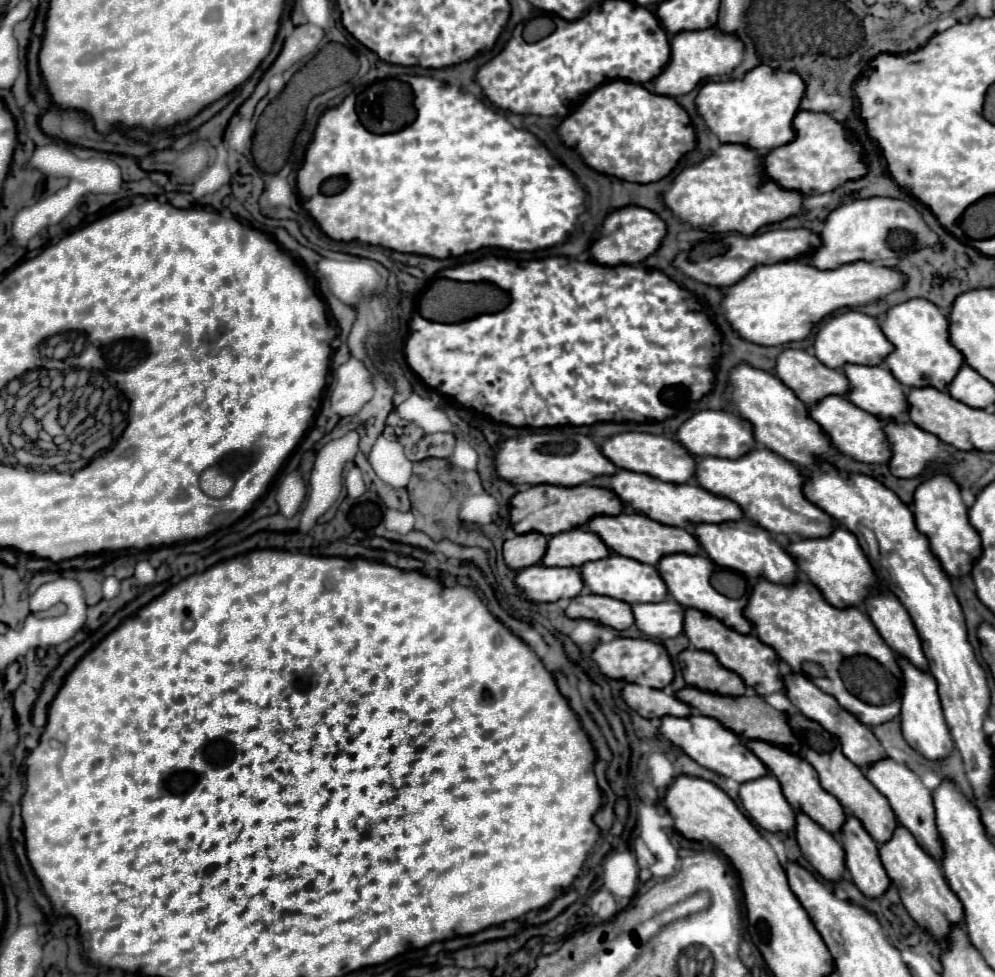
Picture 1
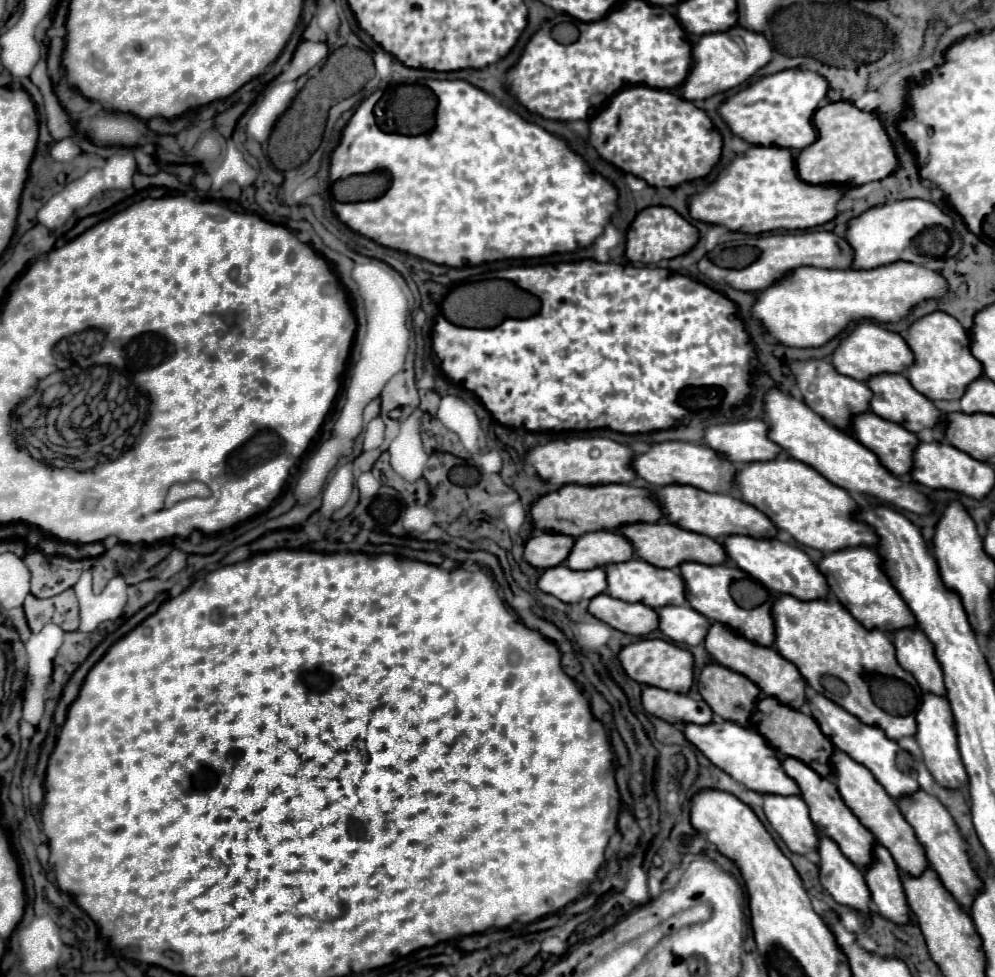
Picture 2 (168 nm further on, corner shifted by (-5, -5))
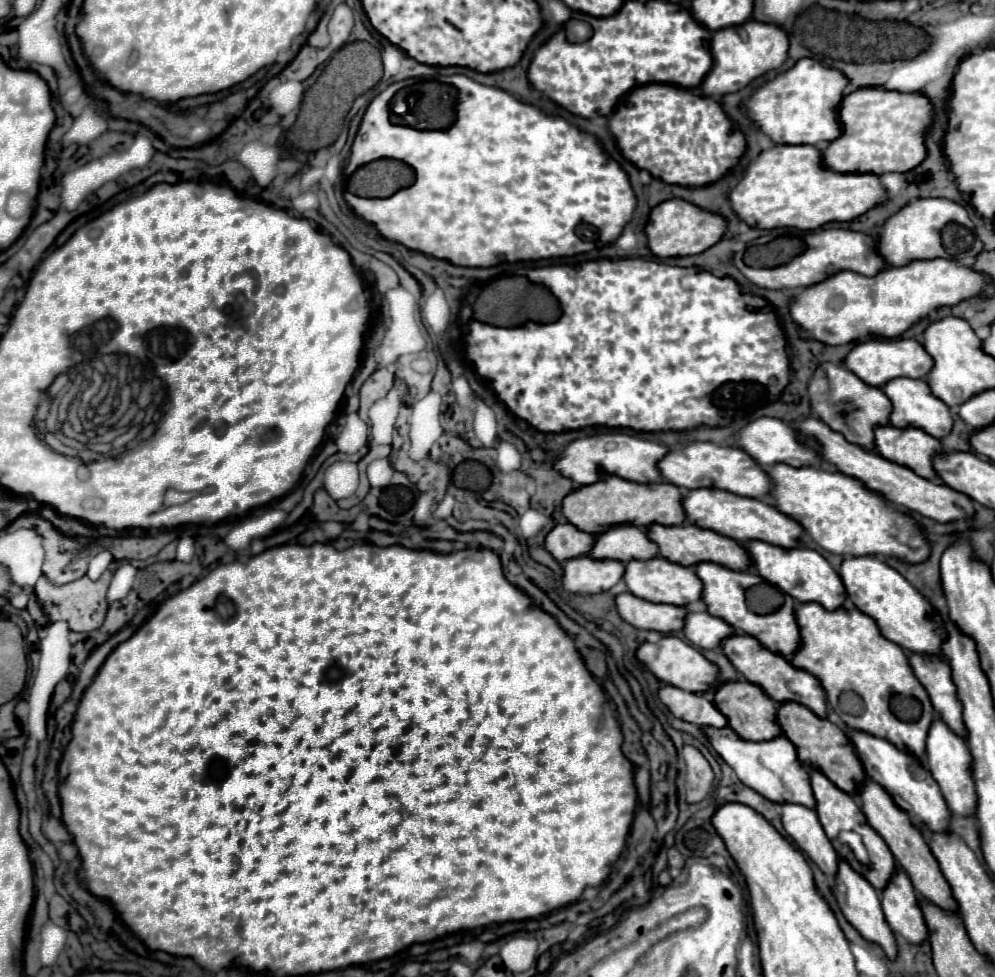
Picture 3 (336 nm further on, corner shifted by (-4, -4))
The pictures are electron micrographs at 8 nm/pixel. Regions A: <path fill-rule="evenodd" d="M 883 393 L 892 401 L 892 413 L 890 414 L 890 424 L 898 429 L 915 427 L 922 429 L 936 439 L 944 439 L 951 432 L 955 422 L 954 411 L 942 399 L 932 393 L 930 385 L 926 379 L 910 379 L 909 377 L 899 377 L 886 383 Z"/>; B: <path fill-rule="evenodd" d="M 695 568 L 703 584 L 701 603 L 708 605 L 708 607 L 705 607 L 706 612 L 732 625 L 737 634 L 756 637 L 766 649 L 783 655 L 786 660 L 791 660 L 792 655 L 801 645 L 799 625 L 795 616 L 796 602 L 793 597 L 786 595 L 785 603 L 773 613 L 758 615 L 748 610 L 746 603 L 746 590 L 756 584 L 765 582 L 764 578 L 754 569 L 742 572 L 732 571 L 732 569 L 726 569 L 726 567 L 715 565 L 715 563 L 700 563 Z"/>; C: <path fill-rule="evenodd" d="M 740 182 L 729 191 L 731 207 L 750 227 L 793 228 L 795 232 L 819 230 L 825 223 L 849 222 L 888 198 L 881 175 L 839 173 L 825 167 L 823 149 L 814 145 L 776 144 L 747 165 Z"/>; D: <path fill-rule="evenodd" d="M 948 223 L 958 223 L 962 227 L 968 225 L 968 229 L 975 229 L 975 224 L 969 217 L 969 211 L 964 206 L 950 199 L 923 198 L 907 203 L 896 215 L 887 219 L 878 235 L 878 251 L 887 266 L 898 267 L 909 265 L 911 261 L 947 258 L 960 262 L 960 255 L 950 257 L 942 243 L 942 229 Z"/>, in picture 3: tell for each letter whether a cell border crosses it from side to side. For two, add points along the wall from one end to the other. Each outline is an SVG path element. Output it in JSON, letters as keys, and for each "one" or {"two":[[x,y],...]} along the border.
{"A":"one","B":"one","C":"one","D":"one"}

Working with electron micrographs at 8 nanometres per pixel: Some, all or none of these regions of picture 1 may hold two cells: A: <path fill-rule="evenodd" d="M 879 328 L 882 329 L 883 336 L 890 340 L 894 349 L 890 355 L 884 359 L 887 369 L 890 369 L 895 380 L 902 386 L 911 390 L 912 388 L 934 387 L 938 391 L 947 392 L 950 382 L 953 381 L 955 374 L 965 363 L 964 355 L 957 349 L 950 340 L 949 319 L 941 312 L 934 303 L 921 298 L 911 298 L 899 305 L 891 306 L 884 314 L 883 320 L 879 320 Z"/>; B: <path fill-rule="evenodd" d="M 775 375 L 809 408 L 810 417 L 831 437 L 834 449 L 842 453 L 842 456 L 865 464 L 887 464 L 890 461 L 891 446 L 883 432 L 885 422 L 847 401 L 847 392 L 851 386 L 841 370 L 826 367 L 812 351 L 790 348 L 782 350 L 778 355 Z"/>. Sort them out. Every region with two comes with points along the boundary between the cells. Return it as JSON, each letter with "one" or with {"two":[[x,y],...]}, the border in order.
{"A":"one","B":{"two":[[846,396],[828,394],[808,407]]}}

